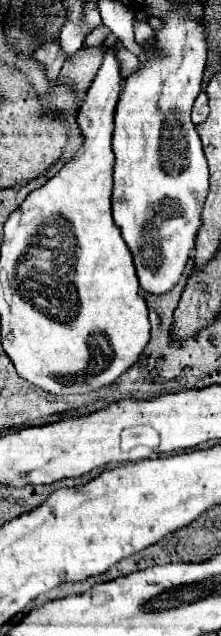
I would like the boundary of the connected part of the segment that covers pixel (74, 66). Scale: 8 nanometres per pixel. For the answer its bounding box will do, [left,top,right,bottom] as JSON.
[61,46,105,104]

